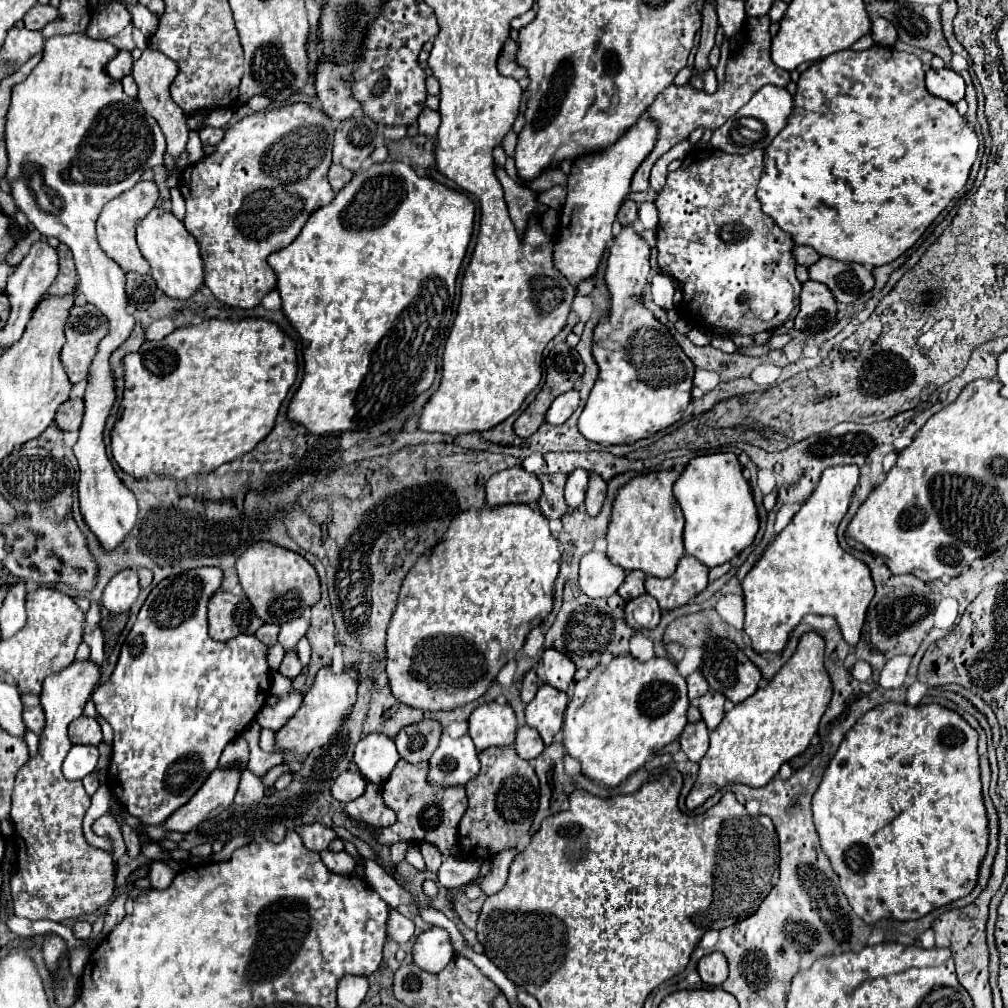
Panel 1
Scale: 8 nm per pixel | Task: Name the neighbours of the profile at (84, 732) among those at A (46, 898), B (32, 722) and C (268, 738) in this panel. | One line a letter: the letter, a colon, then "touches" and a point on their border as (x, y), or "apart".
A: touches (69, 726)
B: apart
C: apart

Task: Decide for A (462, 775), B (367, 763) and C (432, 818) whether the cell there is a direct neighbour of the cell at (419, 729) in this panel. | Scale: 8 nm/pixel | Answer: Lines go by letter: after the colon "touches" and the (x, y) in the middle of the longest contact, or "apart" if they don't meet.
A: touches (435, 748)
B: touches (397, 751)
C: touches (413, 763)

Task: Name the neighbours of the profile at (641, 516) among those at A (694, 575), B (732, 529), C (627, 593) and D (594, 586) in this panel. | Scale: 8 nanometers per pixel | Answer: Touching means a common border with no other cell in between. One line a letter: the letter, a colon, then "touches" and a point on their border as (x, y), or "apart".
A: touches (670, 575)
B: touches (681, 511)
C: touches (638, 570)
D: touches (614, 563)

